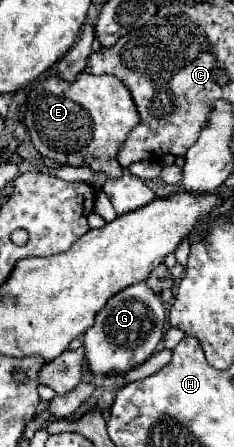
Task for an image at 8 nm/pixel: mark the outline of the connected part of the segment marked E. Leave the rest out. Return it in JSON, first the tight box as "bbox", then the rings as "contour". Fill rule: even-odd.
{"bbox":[24,73,140,177],"contour":[[[80,73],[78,81],[74,83],[66,83],[58,75],[52,75],[46,81],[38,83],[28,95],[26,117],[24,117],[24,125],[30,133],[30,139],[42,157],[62,165],[86,165],[94,171],[112,173],[112,177],[122,175],[122,167],[118,163],[118,151],[126,141],[128,133],[138,125],[138,121],[140,117],[134,107],[134,101],[130,99],[126,87],[118,83],[118,79],[114,79],[112,75],[94,77],[86,73]]]}

